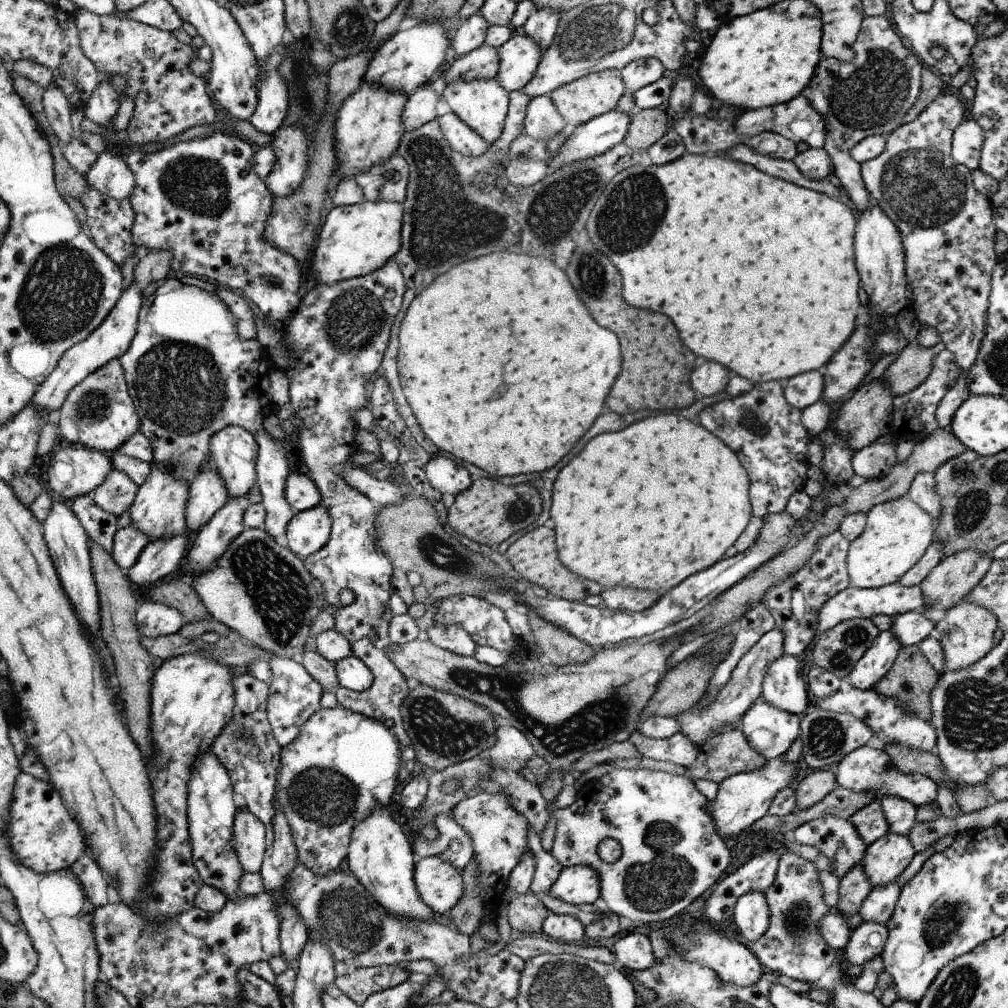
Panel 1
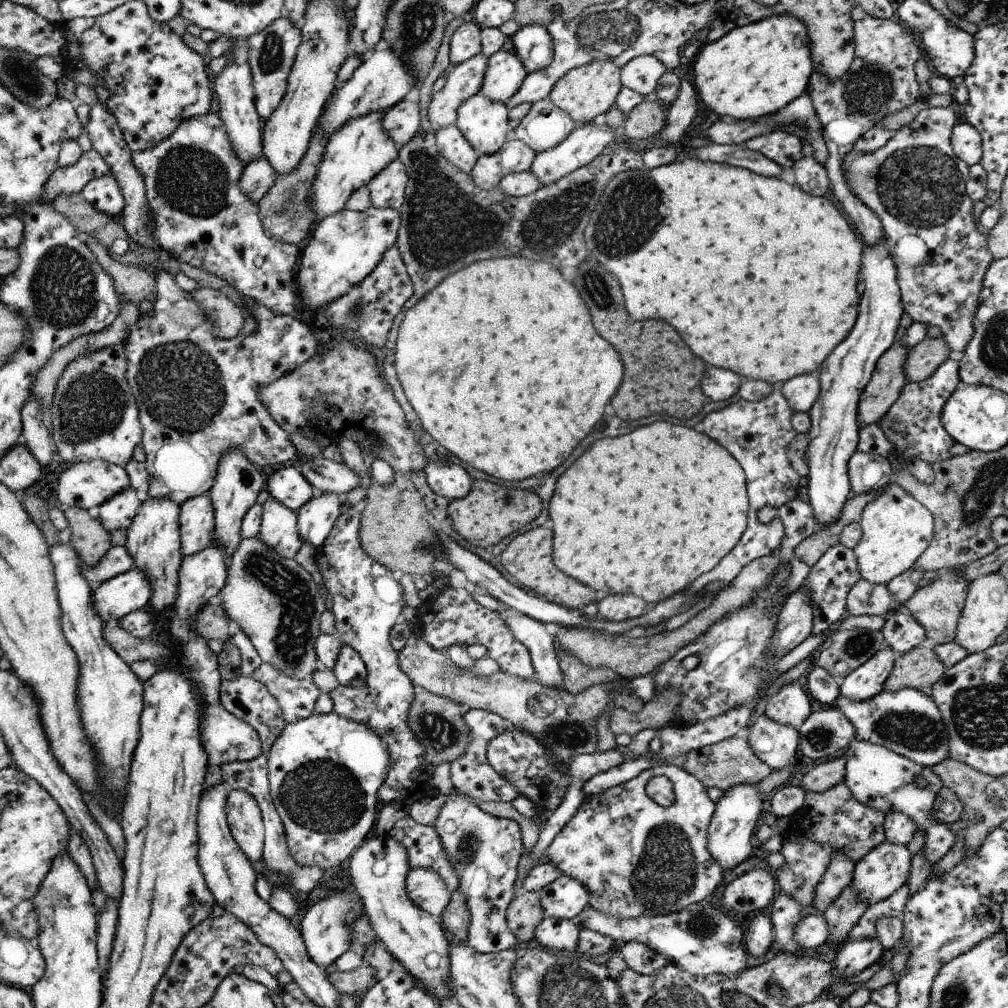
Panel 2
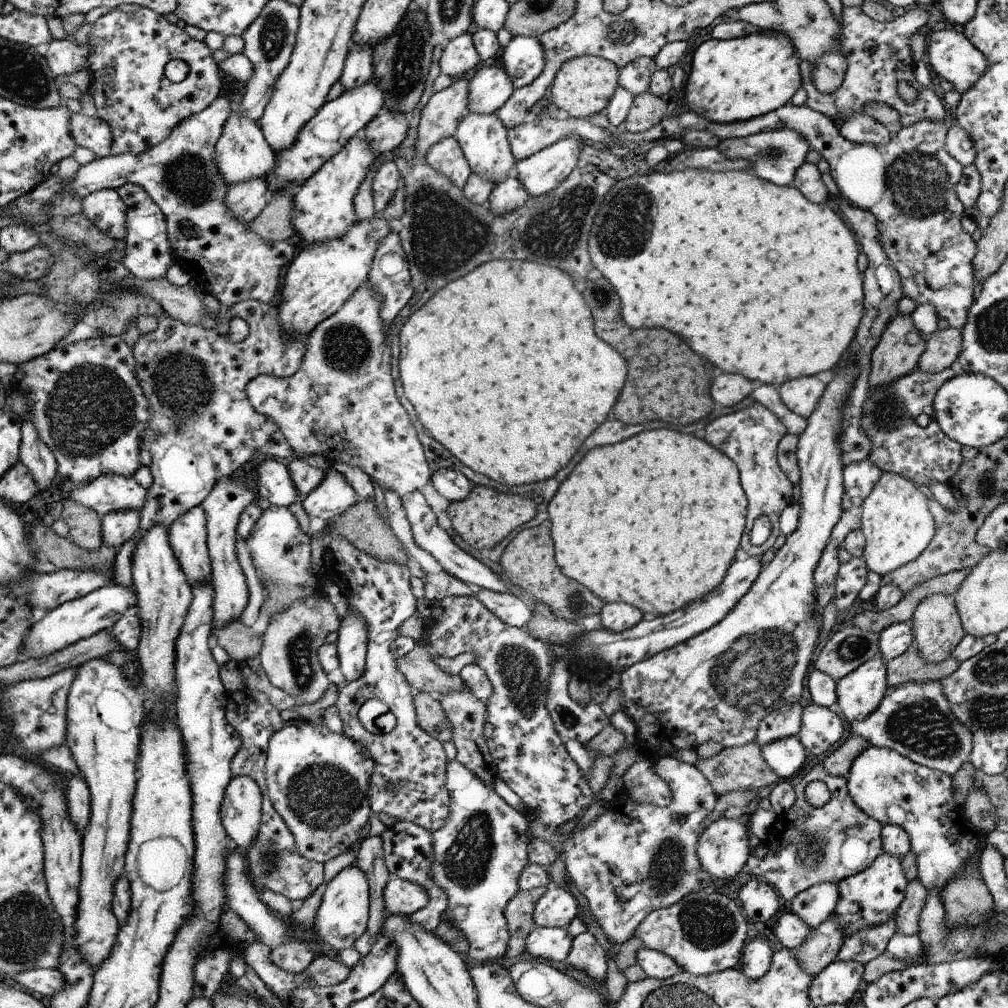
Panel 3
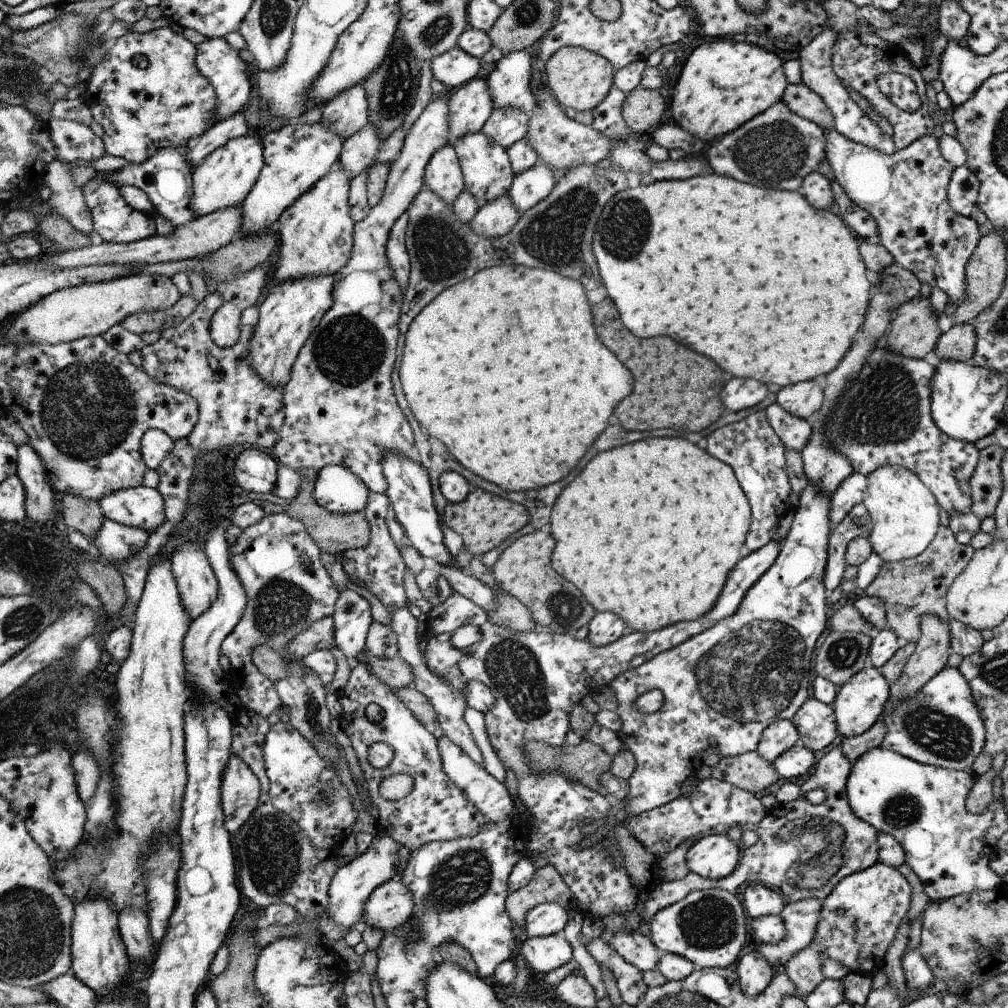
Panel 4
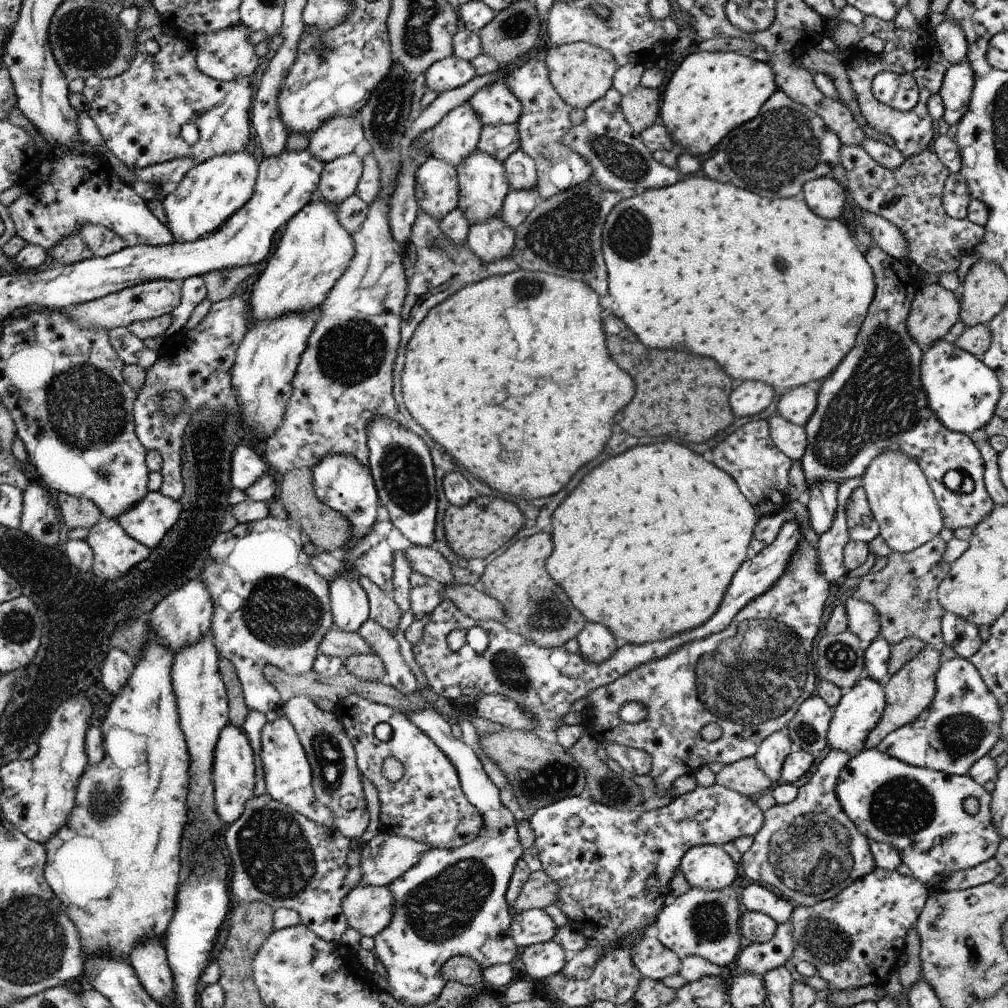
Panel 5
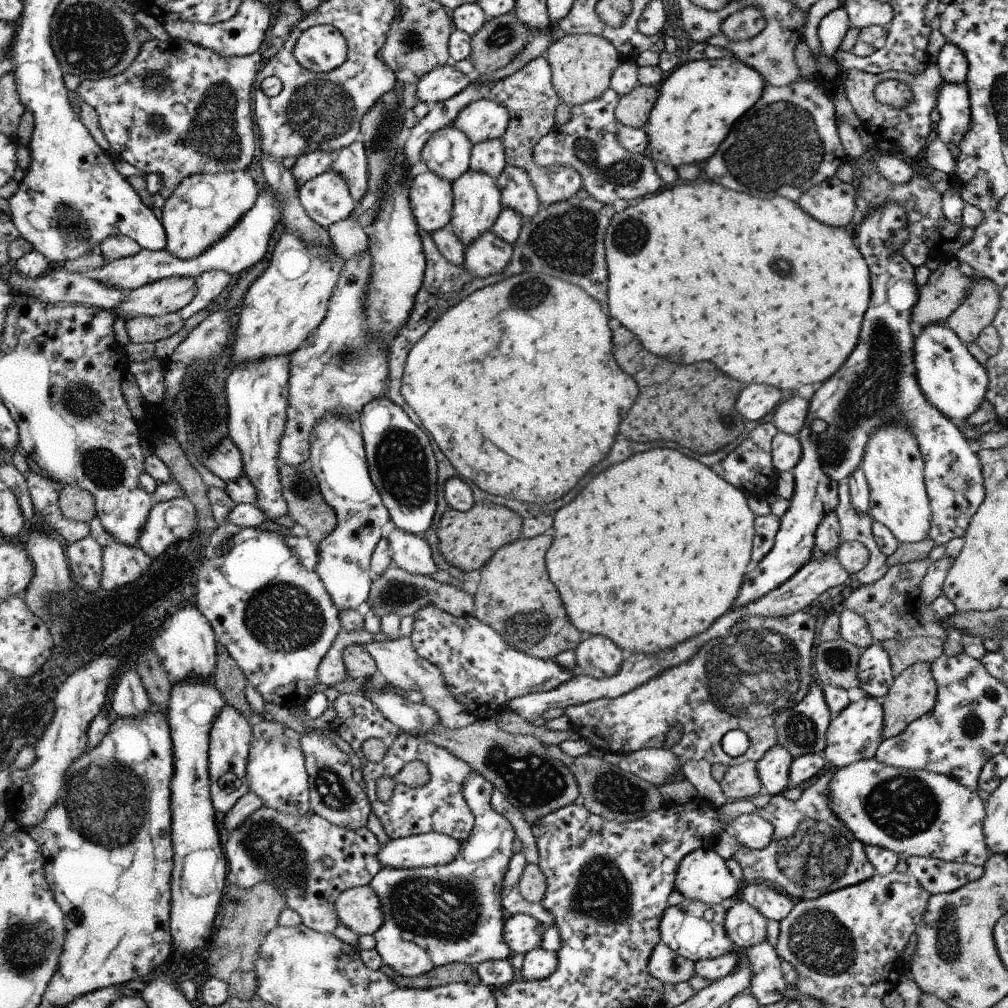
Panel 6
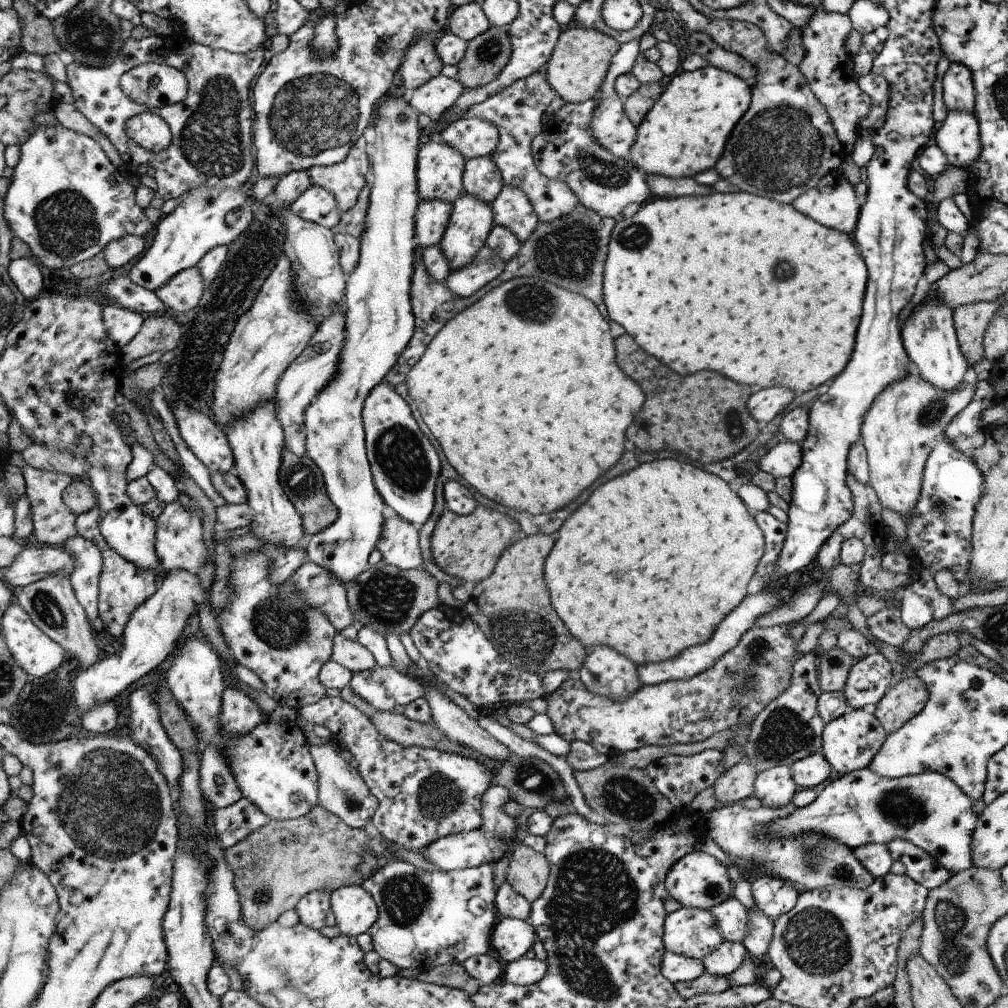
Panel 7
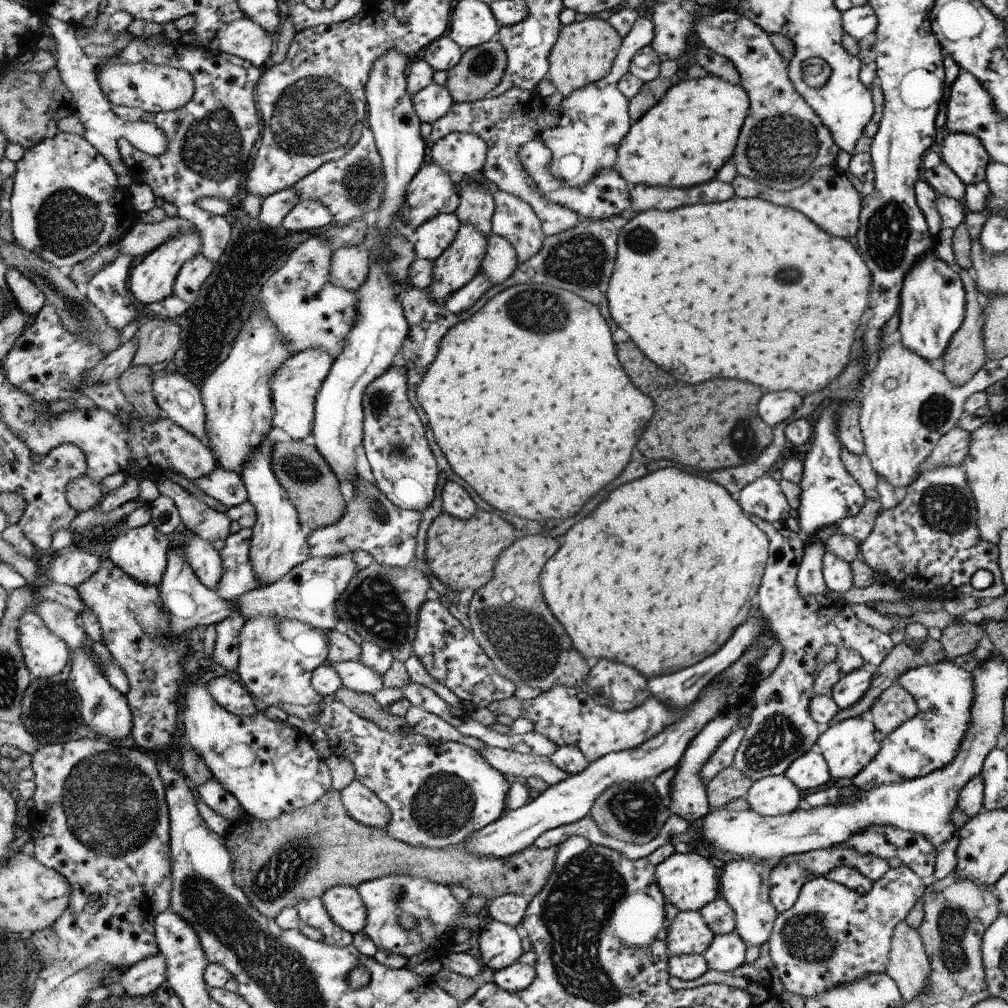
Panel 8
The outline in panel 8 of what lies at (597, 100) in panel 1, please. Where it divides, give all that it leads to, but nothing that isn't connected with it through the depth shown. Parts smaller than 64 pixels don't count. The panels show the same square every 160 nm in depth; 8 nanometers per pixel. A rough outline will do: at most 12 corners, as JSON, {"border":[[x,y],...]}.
{"border":[[608,20],[563,25],[547,78],[564,97],[604,78],[622,47]]}

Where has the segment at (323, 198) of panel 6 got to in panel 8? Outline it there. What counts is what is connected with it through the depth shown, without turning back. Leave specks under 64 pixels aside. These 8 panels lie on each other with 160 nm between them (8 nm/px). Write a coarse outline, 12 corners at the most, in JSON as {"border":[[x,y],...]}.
{"border":[[300,201],[285,216],[290,231],[320,230],[333,223],[318,201]]}

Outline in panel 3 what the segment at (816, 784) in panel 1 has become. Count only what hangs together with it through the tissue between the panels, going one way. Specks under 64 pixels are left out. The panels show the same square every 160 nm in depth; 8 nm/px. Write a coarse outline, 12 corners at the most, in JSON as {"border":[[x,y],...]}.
{"border":[[854,732],[824,758],[825,772],[847,777],[858,755],[872,745]]}

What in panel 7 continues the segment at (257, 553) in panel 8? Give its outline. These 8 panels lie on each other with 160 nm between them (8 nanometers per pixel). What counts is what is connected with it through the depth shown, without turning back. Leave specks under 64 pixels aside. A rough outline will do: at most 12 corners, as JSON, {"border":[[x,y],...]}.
{"border":[[273,400],[224,432],[253,512],[249,534],[301,548],[303,518],[280,481]]}

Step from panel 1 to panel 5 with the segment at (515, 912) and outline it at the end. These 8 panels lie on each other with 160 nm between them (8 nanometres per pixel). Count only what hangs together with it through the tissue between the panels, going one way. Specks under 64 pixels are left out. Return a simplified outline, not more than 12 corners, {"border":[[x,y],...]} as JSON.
{"border":[[543,870],[531,872],[513,908],[546,909],[560,889]]}

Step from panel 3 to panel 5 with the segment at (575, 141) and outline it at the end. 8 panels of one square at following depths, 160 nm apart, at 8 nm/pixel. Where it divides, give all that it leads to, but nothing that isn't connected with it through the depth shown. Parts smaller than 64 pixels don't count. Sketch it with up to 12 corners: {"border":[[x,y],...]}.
{"border":[[537,186],[506,195],[499,217],[518,228],[541,200]]}

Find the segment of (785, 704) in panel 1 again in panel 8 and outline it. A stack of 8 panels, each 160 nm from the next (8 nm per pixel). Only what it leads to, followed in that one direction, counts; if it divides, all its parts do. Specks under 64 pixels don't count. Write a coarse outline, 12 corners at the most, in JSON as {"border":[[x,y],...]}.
{"border":[[784,775],[753,781],[745,794],[761,817],[800,808],[800,789]]}

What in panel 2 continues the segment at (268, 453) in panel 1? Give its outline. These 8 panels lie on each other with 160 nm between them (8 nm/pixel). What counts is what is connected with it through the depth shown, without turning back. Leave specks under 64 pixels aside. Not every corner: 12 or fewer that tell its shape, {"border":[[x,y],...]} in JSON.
{"border":[[269,496],[258,538],[293,559],[303,544],[297,513]]}

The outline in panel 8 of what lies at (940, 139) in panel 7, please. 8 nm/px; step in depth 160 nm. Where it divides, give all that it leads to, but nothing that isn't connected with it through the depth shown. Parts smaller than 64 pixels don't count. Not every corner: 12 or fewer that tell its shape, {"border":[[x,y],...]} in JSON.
{"border":[[950,133],[941,159],[965,186],[991,156],[976,136]]}

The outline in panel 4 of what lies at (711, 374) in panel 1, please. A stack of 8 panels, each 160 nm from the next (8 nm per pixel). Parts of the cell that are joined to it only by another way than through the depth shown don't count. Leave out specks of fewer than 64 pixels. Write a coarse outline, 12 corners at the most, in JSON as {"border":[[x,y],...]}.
{"border":[[733,377],[720,391],[727,412],[754,408],[768,393],[759,380]]}

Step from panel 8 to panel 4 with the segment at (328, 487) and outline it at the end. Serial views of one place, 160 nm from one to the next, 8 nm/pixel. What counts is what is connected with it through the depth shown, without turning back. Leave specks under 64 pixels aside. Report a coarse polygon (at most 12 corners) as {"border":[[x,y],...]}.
{"border":[[317,471],[284,512],[305,524],[322,553],[365,547],[364,511],[340,514],[314,498]]}

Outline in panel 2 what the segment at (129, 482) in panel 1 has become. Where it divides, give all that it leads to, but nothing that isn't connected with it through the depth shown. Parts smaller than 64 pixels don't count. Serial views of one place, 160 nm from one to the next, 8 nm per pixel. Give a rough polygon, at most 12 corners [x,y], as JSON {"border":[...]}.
{"border":[[131,486],[95,509],[108,532],[127,530],[143,502]]}

